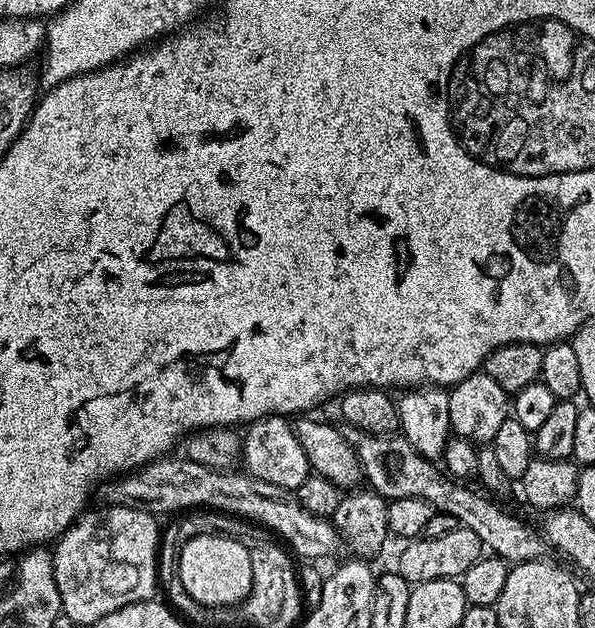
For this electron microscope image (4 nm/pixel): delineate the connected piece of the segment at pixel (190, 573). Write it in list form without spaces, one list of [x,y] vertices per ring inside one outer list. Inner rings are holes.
[[[199,536],[186,540],[179,554],[181,583],[190,597],[207,607],[242,605],[253,586],[251,549],[231,536]]]

